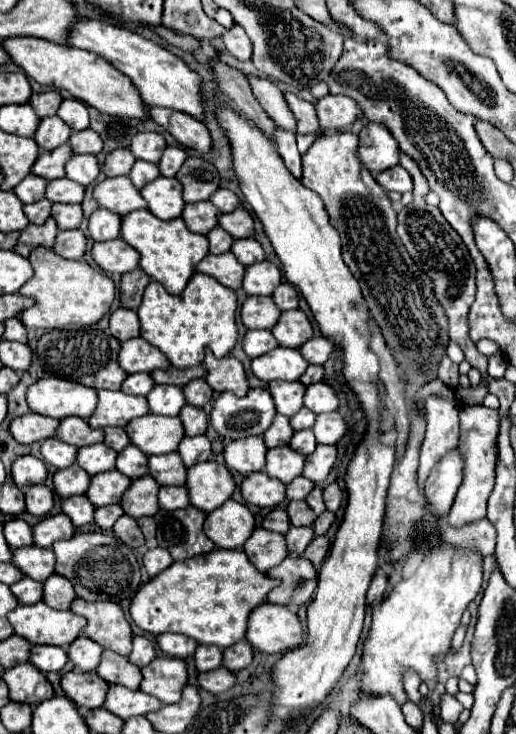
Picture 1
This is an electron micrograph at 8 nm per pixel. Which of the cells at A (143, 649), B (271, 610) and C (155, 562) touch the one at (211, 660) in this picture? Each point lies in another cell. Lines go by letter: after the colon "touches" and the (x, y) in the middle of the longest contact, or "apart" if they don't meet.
A: apart
B: apart
C: apart

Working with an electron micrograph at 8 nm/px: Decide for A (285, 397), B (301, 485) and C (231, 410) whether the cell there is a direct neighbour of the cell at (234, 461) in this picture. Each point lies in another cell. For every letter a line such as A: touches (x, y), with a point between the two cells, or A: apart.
A: apart
B: apart
C: touches (243, 437)

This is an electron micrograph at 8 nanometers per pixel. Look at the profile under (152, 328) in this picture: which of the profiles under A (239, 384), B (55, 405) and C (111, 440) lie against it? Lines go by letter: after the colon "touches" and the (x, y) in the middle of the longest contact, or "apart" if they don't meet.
A: touches (213, 354)
B: apart
C: apart

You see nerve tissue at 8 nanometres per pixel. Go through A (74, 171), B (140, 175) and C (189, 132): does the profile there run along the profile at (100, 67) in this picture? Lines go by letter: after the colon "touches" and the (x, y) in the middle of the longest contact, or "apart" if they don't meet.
A: apart
B: apart
C: touches (146, 111)

